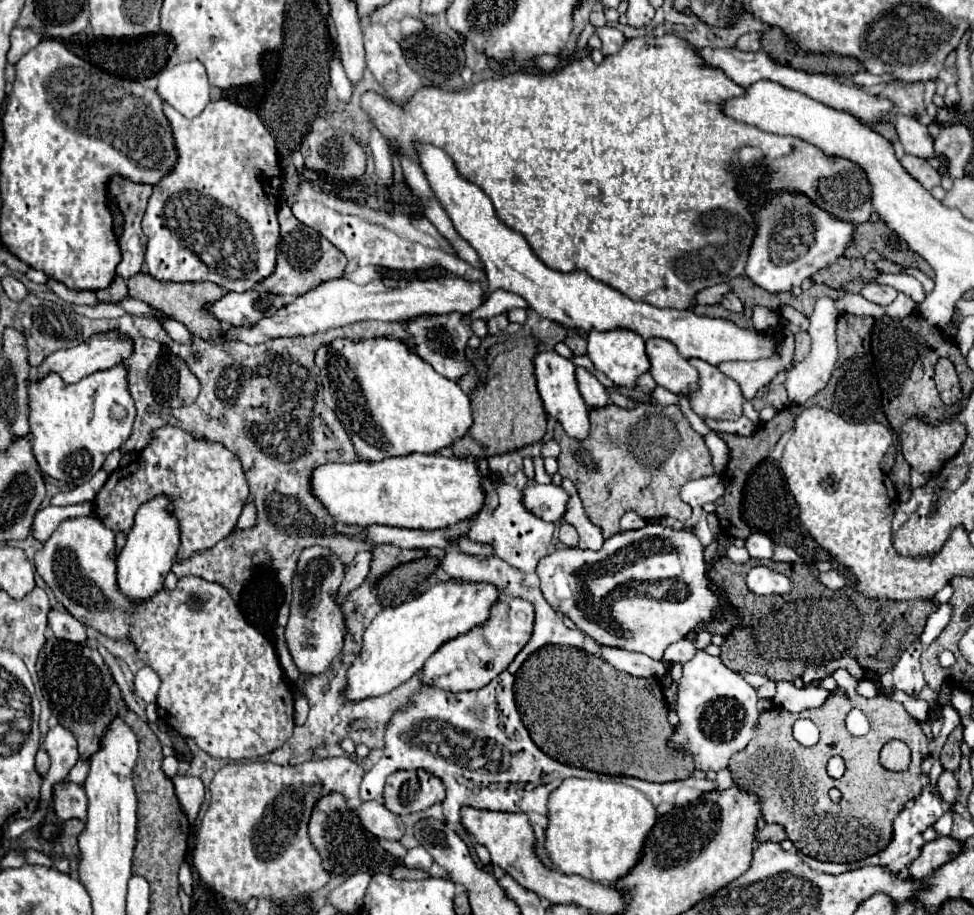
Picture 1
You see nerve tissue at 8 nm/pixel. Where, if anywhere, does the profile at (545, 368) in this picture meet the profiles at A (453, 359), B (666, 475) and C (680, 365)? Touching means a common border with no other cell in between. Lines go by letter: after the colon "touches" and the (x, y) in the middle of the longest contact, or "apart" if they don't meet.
A: apart
B: touches (577, 439)
C: apart

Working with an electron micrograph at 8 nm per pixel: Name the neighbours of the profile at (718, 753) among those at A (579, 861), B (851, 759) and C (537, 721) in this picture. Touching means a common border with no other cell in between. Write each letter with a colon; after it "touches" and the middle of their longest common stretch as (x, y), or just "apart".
A: apart
B: touches (747, 743)
C: touches (682, 748)

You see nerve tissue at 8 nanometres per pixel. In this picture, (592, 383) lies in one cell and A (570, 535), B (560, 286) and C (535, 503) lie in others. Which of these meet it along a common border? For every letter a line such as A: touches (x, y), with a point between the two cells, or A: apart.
A: apart
B: apart
C: apart

